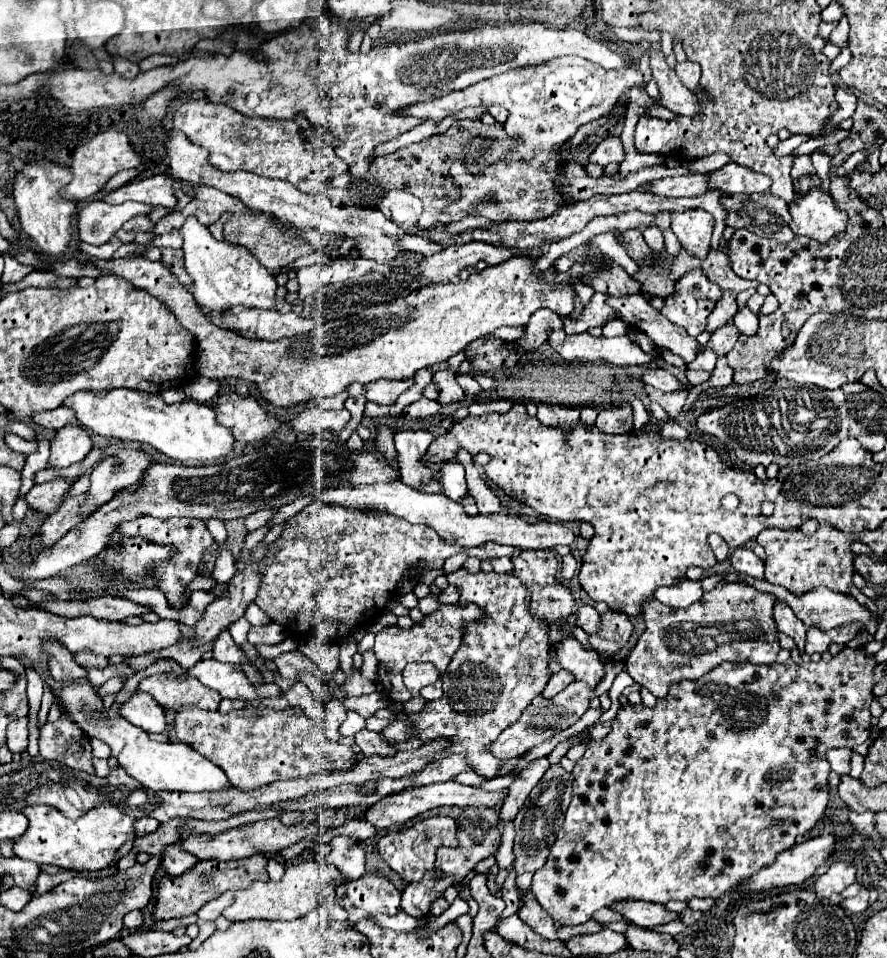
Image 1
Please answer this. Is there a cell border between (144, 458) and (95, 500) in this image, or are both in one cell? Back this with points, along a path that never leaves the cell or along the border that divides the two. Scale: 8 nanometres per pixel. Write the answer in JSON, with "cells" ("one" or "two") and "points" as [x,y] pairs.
{"cells":"one","points":[[120,481]]}

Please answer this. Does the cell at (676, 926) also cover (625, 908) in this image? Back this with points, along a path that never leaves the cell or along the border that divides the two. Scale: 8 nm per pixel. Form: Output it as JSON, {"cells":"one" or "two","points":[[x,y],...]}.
{"cells":"two","points":[[649,929],[650,927],[668,924],[669,922],[678,919]]}

